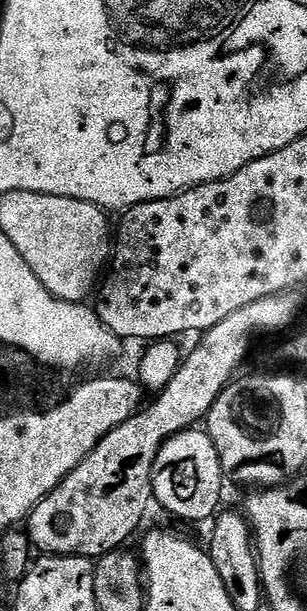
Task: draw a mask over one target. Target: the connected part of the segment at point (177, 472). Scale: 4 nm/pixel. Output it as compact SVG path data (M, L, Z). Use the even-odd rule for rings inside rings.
M194 427L185 430L184 433L176 433L171 440L166 441L161 446L159 455L153 464L153 496L156 504L162 505L173 517L178 517L181 521L205 521L218 512L217 504L221 501L221 476L223 470L219 451L215 451L215 443L209 437L208 432Z

